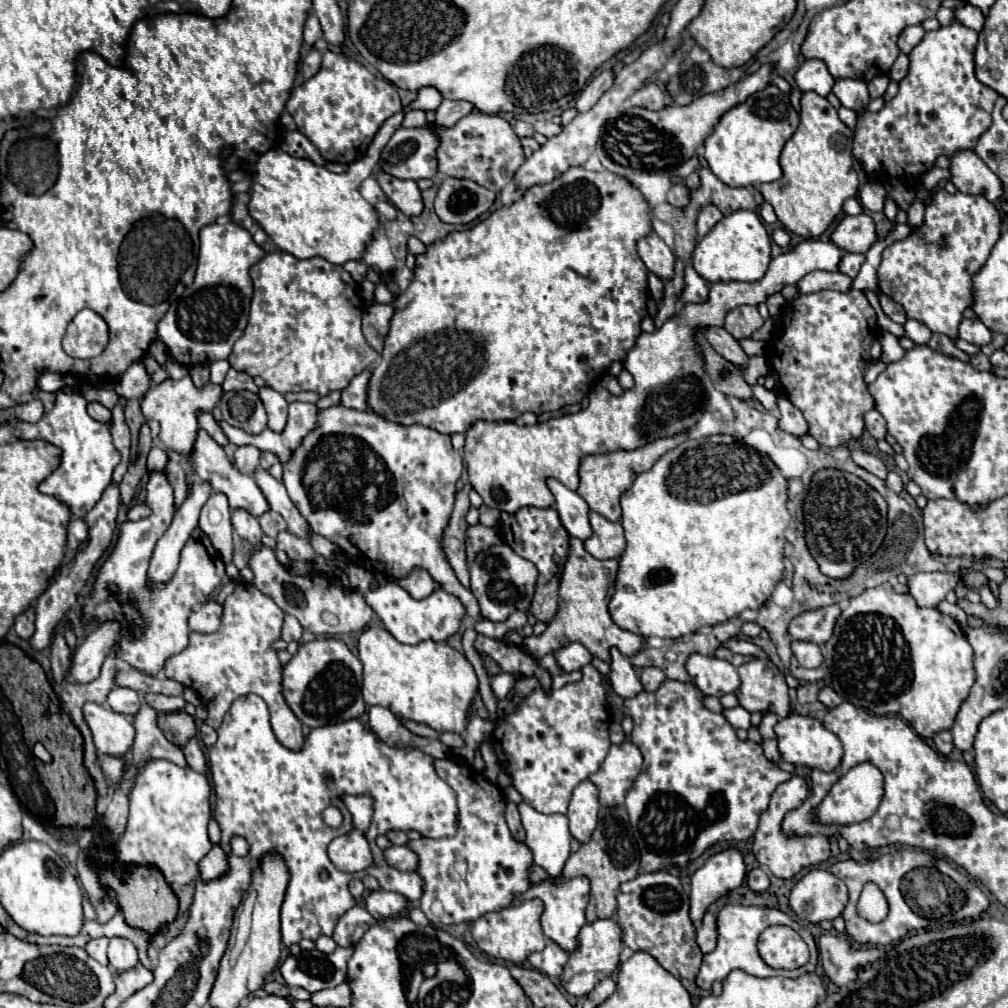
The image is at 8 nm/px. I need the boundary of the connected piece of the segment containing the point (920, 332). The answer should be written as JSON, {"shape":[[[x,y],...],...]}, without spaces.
{"shape":[[[912,318],[906,320],[906,324],[904,324],[904,338],[910,338],[916,344],[926,344],[931,336],[932,332],[922,322],[912,320]]]}

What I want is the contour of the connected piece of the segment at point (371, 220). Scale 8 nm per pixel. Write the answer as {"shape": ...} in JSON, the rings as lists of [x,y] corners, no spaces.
{"shape":[[[402,112],[388,118],[374,136],[372,150],[364,158],[352,162],[346,174],[334,174],[308,158],[292,158],[280,148],[272,148],[260,154],[254,162],[246,162],[242,170],[252,184],[248,202],[250,216],[266,230],[280,250],[296,258],[320,256],[332,264],[362,258],[366,244],[372,240],[378,218],[372,204],[368,204],[358,192],[358,186],[372,174],[386,142],[402,124],[402,118]]]}

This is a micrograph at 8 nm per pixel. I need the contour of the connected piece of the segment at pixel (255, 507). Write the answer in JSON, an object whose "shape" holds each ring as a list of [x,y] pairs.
{"shape":[[[202,428],[198,430],[196,446],[192,448],[192,458],[188,458],[188,466],[196,474],[196,478],[208,480],[212,484],[212,490],[214,492],[226,494],[232,510],[234,508],[246,508],[254,516],[260,516],[262,512],[268,510],[268,502],[266,502],[264,494],[260,492],[260,488],[256,486],[254,478],[252,476],[246,476],[246,474],[240,474],[238,470],[234,470],[234,466],[230,464],[230,460],[224,454],[224,448],[222,446],[216,446],[216,442],[212,442],[212,436],[206,430],[202,430]]]}

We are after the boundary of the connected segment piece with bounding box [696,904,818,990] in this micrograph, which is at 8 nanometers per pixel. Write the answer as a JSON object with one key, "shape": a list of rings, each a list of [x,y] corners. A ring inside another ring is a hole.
{"shape":[[[726,904],[718,916],[716,916],[716,926],[718,926],[718,946],[714,952],[706,954],[704,960],[702,960],[702,968],[700,968],[700,974],[696,978],[696,984],[700,988],[706,988],[710,990],[712,982],[714,980],[724,980],[728,976],[730,970],[734,968],[742,968],[746,970],[748,974],[752,976],[758,976],[758,978],[770,978],[770,976],[790,976],[790,978],[796,978],[796,976],[802,976],[804,972],[814,972],[816,968],[816,958],[818,958],[818,952],[816,952],[816,944],[814,944],[814,938],[808,930],[804,930],[794,918],[790,918],[786,912],[778,910],[778,908],[770,908],[770,906],[742,906],[742,904]],[[770,924],[784,924],[784,926],[790,926],[794,928],[802,938],[804,942],[810,946],[810,960],[808,964],[804,964],[802,968],[798,970],[774,970],[770,966],[766,966],[764,960],[760,960],[760,954],[756,950],[756,942],[758,942],[758,936],[764,928],[768,928]]]}

